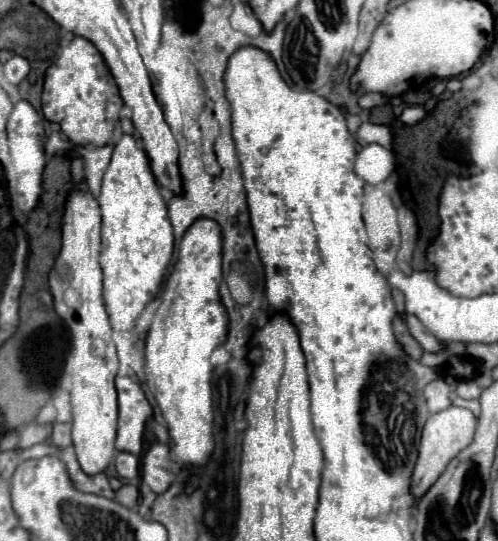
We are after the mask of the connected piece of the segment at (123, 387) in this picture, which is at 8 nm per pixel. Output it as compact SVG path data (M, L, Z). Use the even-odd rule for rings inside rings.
M117 377L115 381L119 395L119 427L117 427L117 451L141 455L143 433L147 423L153 419L153 409L137 381L131 377Z

